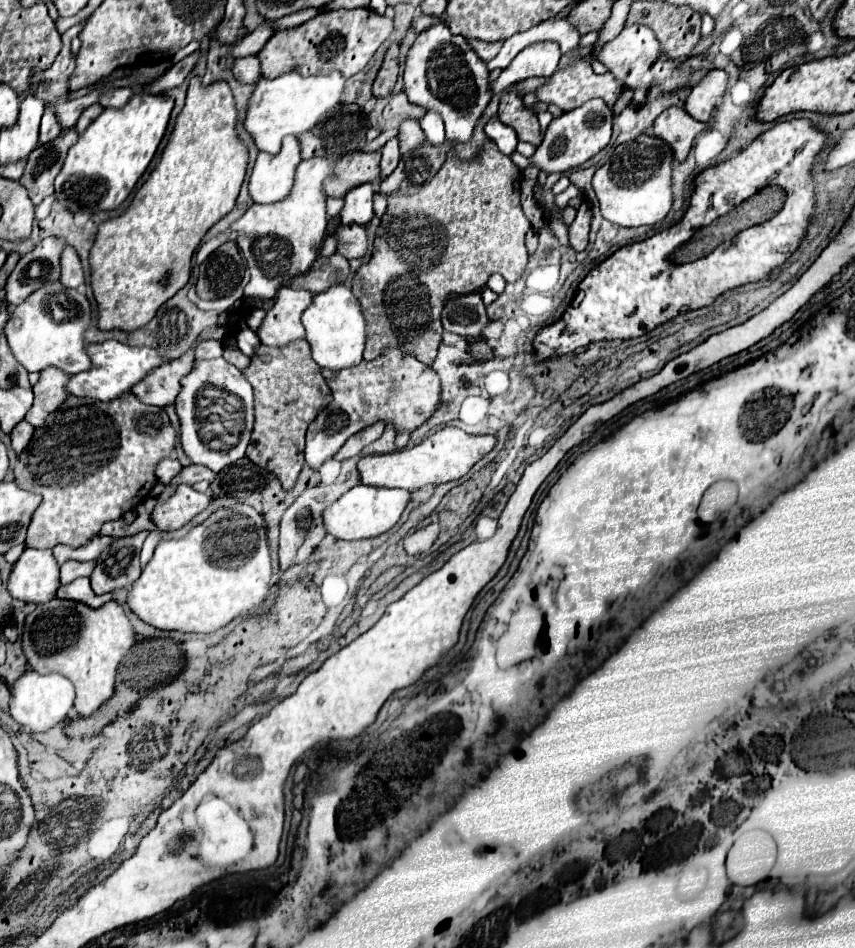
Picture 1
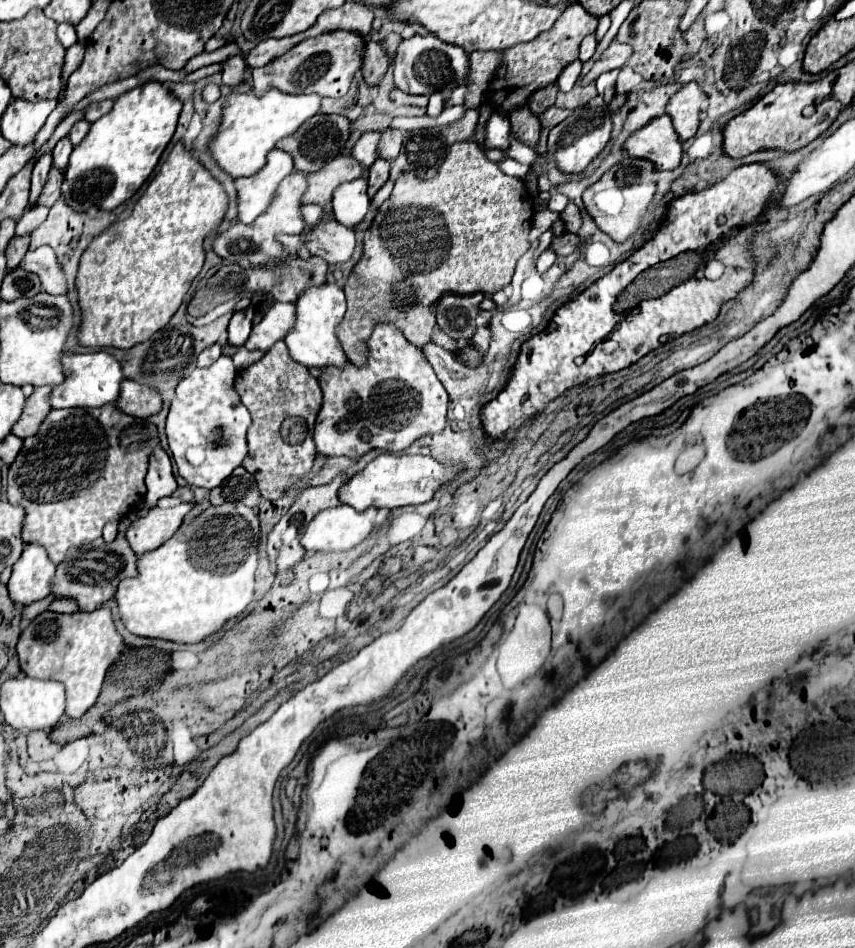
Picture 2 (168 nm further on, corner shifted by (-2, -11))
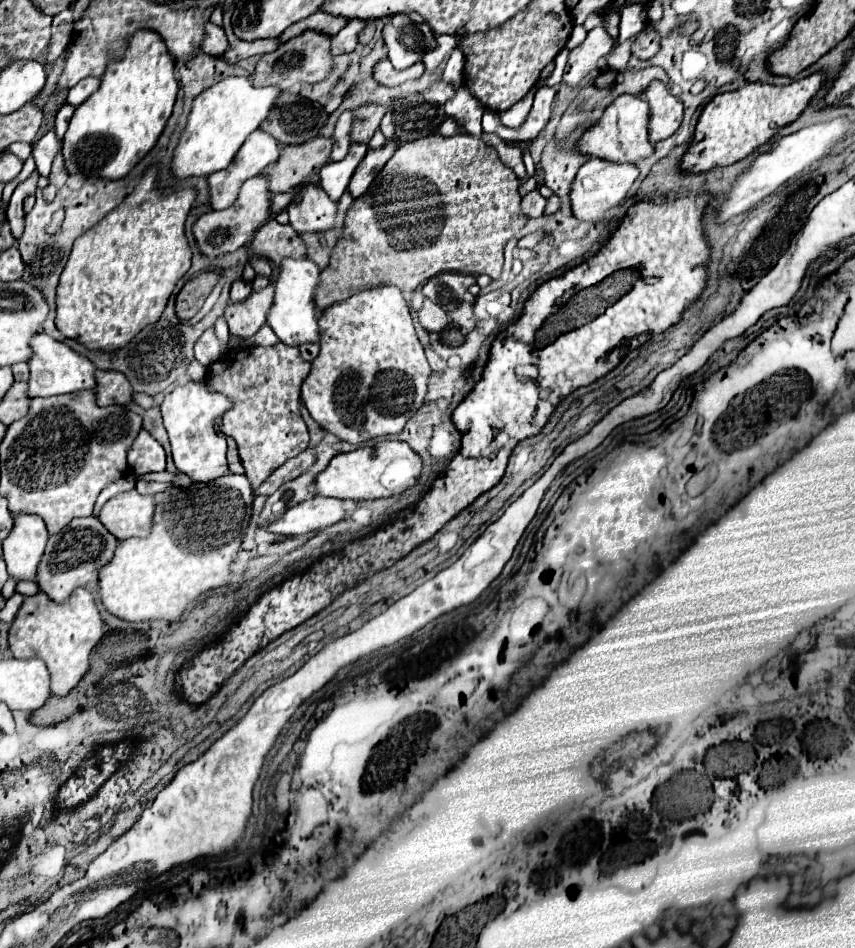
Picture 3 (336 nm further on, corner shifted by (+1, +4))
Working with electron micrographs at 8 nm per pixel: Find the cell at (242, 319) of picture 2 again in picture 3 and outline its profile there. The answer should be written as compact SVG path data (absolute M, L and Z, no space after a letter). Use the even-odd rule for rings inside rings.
M239 278L239 280L237 280L237 282L233 282L233 286L231 286L231 300L233 300L233 302L247 300L251 292L253 292L251 282L243 282L243 280Z

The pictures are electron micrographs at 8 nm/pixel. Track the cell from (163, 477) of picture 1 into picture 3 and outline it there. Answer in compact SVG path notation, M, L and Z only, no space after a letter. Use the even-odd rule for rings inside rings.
M141 430L127 454L127 462L133 474L163 472L165 470L165 450L153 438L153 434L149 434L147 430Z

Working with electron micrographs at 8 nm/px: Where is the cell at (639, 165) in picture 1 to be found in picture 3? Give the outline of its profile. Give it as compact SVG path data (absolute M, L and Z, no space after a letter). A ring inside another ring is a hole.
M589 158L577 172L573 184L571 184L571 208L575 218L579 220L603 220L607 212L613 208L619 208L633 186L633 182L639 176L639 168L635 164L619 164L619 162L609 162L601 158Z

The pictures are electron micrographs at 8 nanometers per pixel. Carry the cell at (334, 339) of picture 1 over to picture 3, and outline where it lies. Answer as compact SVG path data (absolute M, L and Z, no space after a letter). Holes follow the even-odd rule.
M309 258L285 260L281 264L279 278L275 284L275 302L267 316L267 324L273 328L273 332L279 336L283 344L301 346L307 342L319 342L321 330L319 330L319 316L315 304L315 290L319 286L319 276L321 268Z

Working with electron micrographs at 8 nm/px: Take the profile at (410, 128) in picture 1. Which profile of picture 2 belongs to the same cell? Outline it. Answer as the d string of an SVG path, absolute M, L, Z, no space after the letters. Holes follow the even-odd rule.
M384 129L382 139L378 143L378 157L394 159L404 143L404 133L400 129Z

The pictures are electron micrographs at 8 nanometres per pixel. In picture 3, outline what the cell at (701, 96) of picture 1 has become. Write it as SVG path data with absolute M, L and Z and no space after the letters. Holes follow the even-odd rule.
M655 80L645 90L651 108L649 122L649 138L653 142L665 140L677 132L683 122L683 102L669 92L669 86Z

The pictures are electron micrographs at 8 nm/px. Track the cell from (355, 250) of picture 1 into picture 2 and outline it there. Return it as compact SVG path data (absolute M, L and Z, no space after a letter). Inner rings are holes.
M322 219L302 233L308 251L326 263L344 263L354 251L354 229L340 225L336 219Z

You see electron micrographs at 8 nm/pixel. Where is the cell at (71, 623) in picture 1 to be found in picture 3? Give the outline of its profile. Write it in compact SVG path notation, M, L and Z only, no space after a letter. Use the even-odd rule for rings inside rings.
M77 588L67 604L57 604L39 592L27 596L19 608L9 630L9 650L15 658L41 658L51 672L51 692L55 696L67 696L87 674L89 654L103 636L105 622L89 590Z

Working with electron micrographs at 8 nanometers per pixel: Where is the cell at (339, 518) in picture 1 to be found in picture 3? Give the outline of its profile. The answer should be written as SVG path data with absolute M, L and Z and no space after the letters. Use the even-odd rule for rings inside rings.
M315 496L289 508L283 518L269 524L269 530L283 536L309 534L341 522L347 516L347 512L349 512L347 500Z

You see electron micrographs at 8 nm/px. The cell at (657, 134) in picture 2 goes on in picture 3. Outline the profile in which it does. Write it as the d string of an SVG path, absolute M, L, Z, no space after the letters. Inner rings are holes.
M619 96L607 106L601 120L581 136L579 150L613 162L637 162L639 158L649 158L655 152L653 142L649 140L649 102L643 96Z

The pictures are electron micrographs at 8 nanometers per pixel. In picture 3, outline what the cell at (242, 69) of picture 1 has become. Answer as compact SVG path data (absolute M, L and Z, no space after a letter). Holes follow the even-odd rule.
M207 22L207 24L205 24L205 30L207 30L207 32L205 32L205 40L203 40L203 44L201 44L201 50L207 52L207 54L211 54L213 58L221 58L221 56L225 54L225 50L229 48L227 36L225 36L223 28Z

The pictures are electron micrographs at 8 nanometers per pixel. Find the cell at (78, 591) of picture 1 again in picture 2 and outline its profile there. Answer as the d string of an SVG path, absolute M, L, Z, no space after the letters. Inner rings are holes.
M56 599L50 603L48 607L50 611L62 611L62 613L72 613L72 611L78 611L78 605L70 599Z

